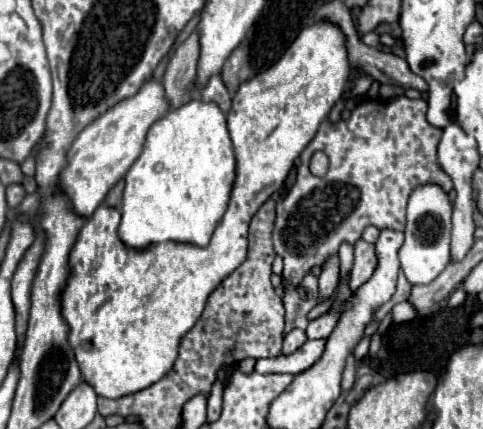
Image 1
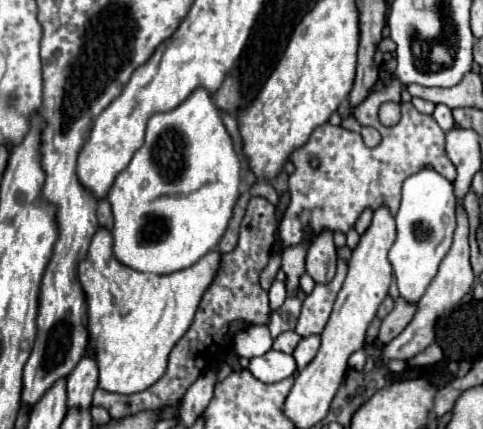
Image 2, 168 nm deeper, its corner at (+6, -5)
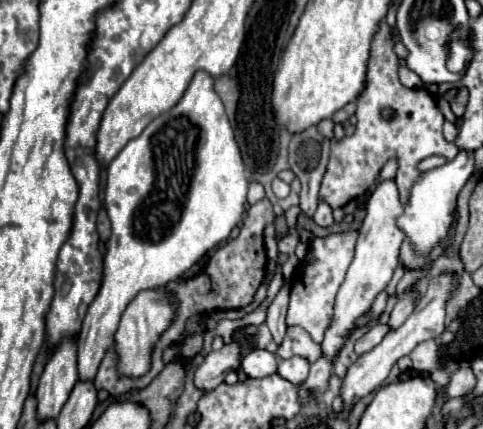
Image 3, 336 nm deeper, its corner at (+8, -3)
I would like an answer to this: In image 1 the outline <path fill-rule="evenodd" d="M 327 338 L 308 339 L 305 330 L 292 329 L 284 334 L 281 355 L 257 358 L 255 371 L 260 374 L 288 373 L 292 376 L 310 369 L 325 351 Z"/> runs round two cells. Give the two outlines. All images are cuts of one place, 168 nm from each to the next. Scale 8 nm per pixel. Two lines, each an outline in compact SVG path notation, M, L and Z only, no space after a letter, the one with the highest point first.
M292 329L290 333L284 334L284 340L282 345L281 354L285 356L291 356L292 353L302 347L306 341L309 341L303 329Z
M327 338L310 339L291 356L283 354L276 358L257 358L255 371L260 374L288 373L292 376L310 369L325 351Z

